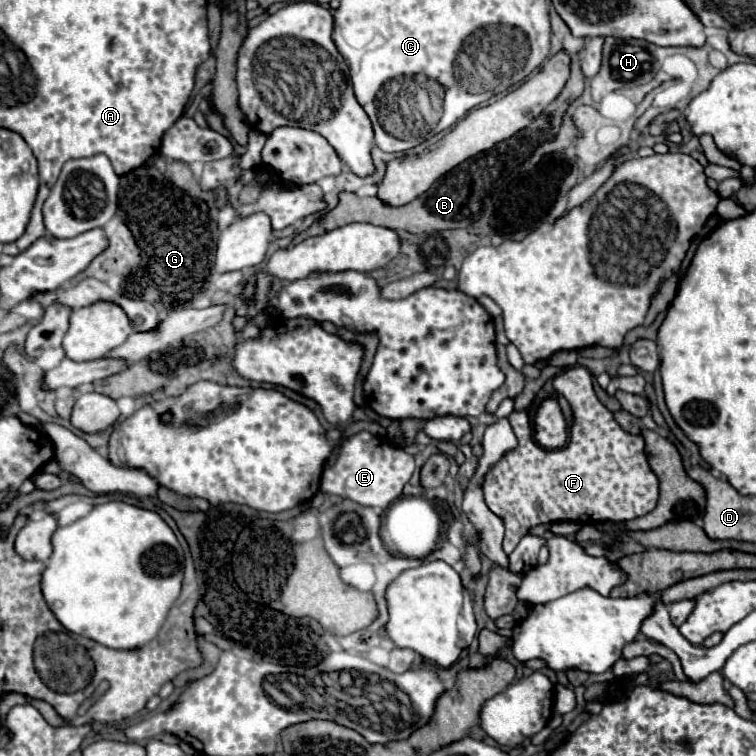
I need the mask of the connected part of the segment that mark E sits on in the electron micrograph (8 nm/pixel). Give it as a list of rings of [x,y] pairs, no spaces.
[[[361,431],[341,443],[335,465],[323,471],[321,491],[327,495],[347,497],[359,505],[387,509],[403,493],[403,487],[411,479],[413,471],[413,455],[405,453],[405,449],[389,443],[387,439],[379,439],[369,431]]]

